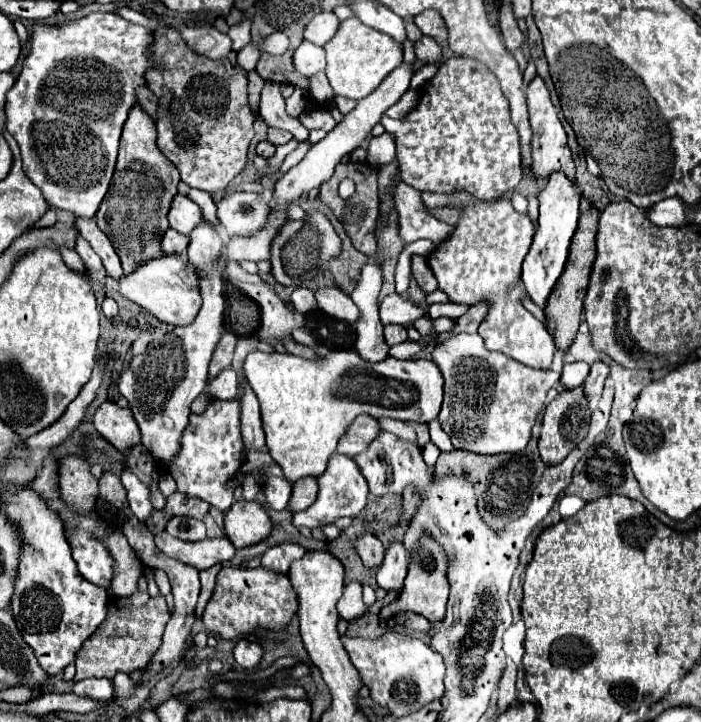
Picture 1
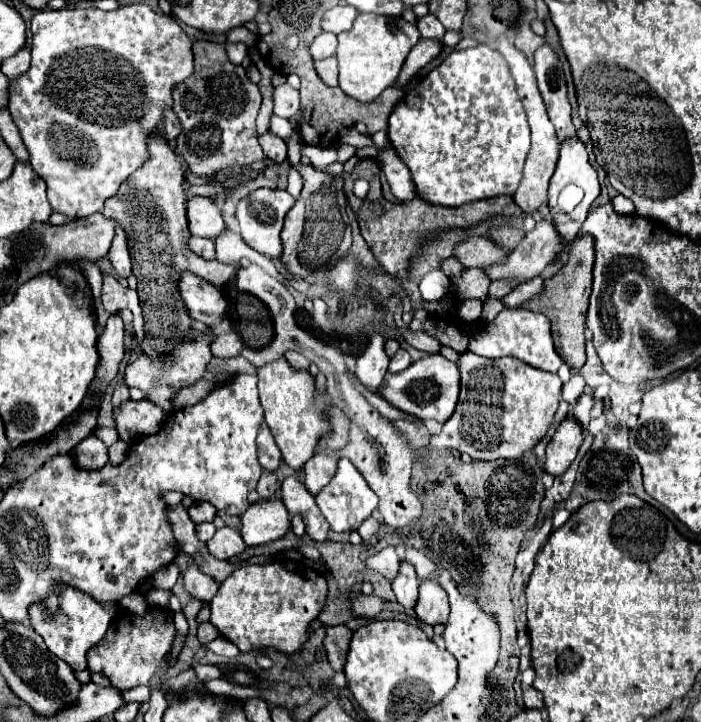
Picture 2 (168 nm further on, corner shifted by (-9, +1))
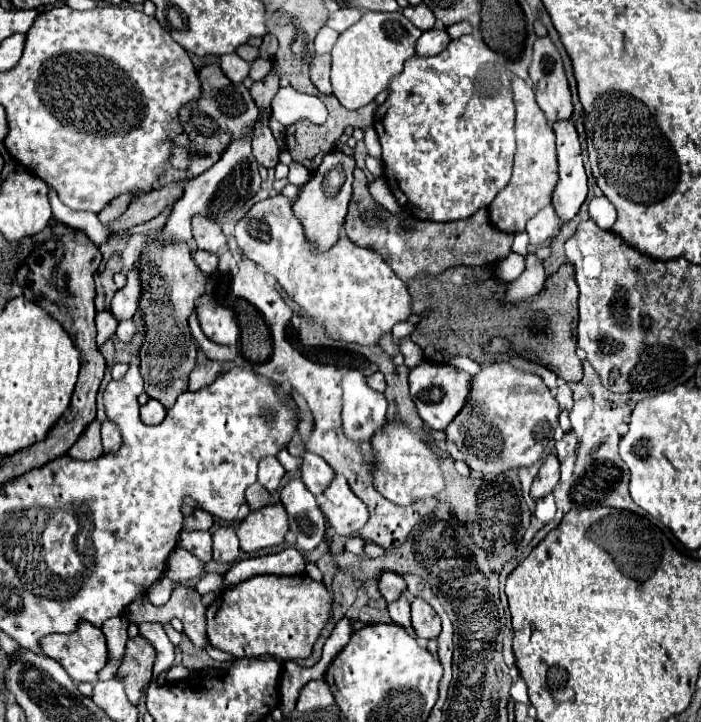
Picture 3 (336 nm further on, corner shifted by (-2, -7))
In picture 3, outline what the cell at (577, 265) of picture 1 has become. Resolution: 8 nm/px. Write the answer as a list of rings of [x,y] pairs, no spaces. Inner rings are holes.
[[[457,266],[437,276],[413,280],[409,284],[409,294],[413,300],[411,310],[413,314],[419,314],[421,320],[411,340],[423,348],[425,358],[431,362],[447,364],[447,360],[453,356],[469,356],[471,360],[483,364],[491,362],[481,354],[483,346],[493,336],[505,336],[523,358],[547,366],[565,382],[579,382],[583,378],[583,370],[575,354],[579,288],[573,266],[559,266],[559,270],[545,280],[545,286],[537,296],[501,310],[499,300],[505,296],[505,286],[507,284],[497,280],[485,266]]]

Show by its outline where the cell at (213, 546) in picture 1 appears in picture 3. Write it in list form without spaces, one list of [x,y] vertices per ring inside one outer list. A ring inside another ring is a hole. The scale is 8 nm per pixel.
[[[221,526],[213,534],[213,560],[217,562],[235,562],[239,556],[239,540],[233,526]]]

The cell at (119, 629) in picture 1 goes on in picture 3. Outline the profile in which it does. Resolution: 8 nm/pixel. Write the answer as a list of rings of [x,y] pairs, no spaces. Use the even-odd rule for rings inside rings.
[[[143,636],[129,638],[125,650],[127,652],[115,672],[115,678],[121,680],[129,702],[137,704],[141,698],[141,688],[153,676],[153,662],[157,658],[157,652]]]

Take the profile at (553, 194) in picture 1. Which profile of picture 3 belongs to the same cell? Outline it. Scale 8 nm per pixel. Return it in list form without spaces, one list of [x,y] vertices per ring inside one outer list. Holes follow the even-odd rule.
[[[571,120],[553,124],[557,136],[557,160],[559,160],[559,182],[553,190],[551,204],[563,222],[573,220],[579,214],[581,204],[589,194],[587,174],[581,160],[581,146]]]

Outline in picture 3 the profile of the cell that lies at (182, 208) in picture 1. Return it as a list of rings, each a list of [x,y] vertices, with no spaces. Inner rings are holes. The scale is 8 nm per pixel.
[[[193,216],[193,240],[197,248],[207,252],[217,252],[227,242],[221,226],[205,216]]]

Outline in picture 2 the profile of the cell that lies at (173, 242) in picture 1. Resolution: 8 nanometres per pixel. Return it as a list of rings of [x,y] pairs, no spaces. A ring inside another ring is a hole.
[[[192,236],[190,238],[190,248],[192,248],[192,252],[196,252],[198,256],[202,256],[206,260],[212,260],[214,254],[216,254],[214,240],[208,240],[208,238],[196,238],[196,236]]]

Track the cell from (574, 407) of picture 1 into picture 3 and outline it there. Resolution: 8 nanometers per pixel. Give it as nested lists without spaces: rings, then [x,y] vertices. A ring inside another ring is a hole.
[[[549,454],[543,462],[543,466],[539,468],[539,474],[535,476],[533,480],[533,486],[531,486],[531,496],[535,500],[547,496],[553,492],[555,484],[559,482],[559,458],[555,454]]]

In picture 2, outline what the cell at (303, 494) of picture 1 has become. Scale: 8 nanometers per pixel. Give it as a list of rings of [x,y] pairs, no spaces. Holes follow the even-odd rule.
[[[326,452],[314,454],[306,464],[304,464],[304,484],[306,488],[316,496],[334,476],[338,460]]]

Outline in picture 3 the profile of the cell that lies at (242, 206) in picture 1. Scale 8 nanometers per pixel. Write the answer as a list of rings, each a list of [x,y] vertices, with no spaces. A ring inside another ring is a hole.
[[[283,194],[251,206],[235,226],[235,240],[243,254],[267,274],[275,276],[281,288],[319,324],[325,324],[329,336],[335,340],[375,344],[395,322],[407,320],[411,314],[407,286],[373,250],[361,248],[349,238],[339,238],[329,252],[321,256],[311,254],[291,202]]]

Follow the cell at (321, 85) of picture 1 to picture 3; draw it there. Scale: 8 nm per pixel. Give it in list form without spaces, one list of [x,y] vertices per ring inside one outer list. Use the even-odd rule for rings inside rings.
[[[323,54],[323,56],[315,56],[309,64],[309,76],[313,80],[313,84],[317,86],[319,92],[323,94],[332,93],[332,85],[330,82],[331,55]]]

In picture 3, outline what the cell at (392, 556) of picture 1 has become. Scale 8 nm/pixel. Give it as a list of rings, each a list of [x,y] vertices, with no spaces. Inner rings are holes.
[[[401,594],[387,608],[389,608],[389,616],[393,618],[395,624],[399,624],[403,628],[411,626],[411,612],[409,612],[409,598],[407,598],[407,594]]]

